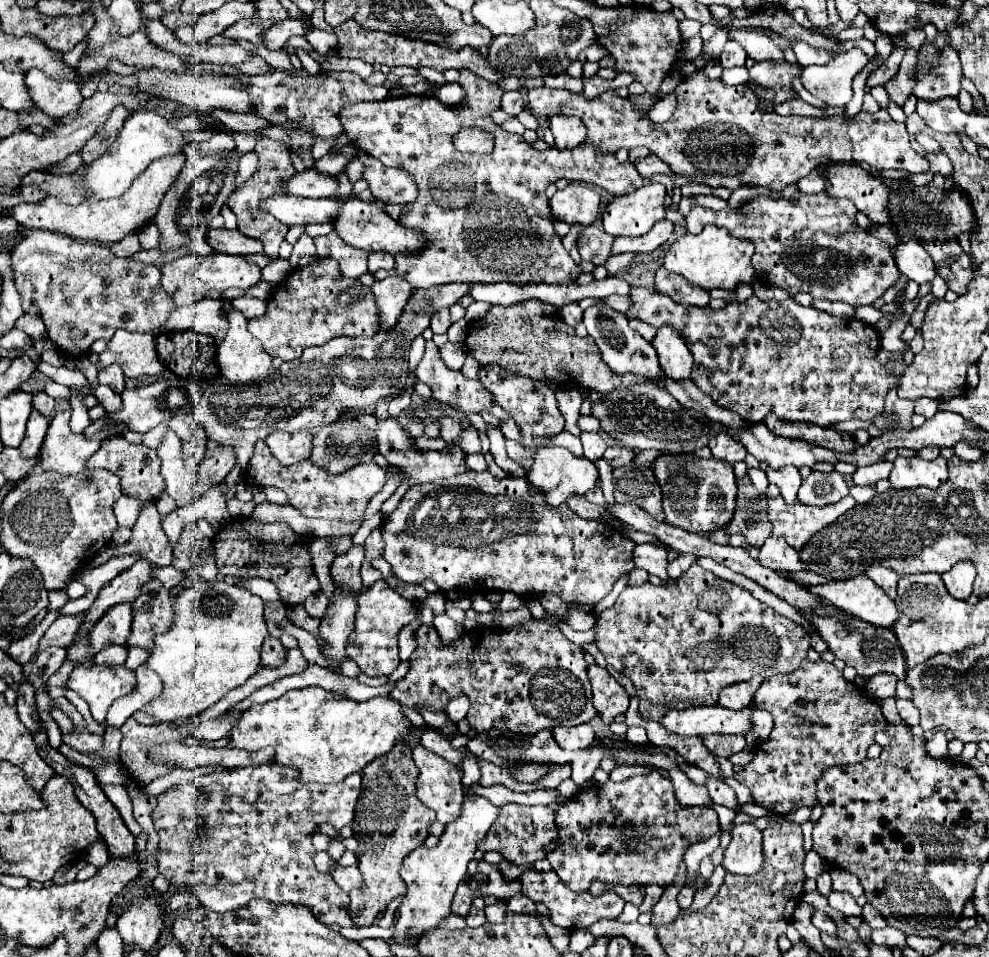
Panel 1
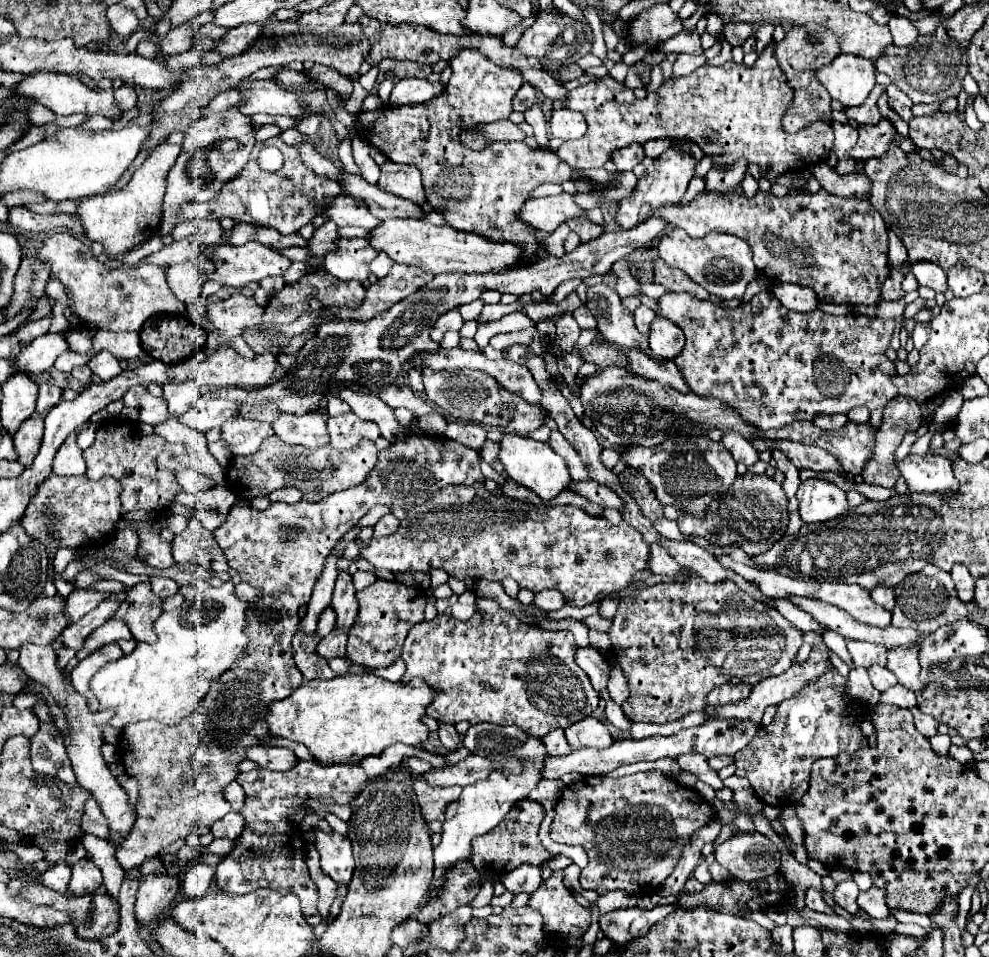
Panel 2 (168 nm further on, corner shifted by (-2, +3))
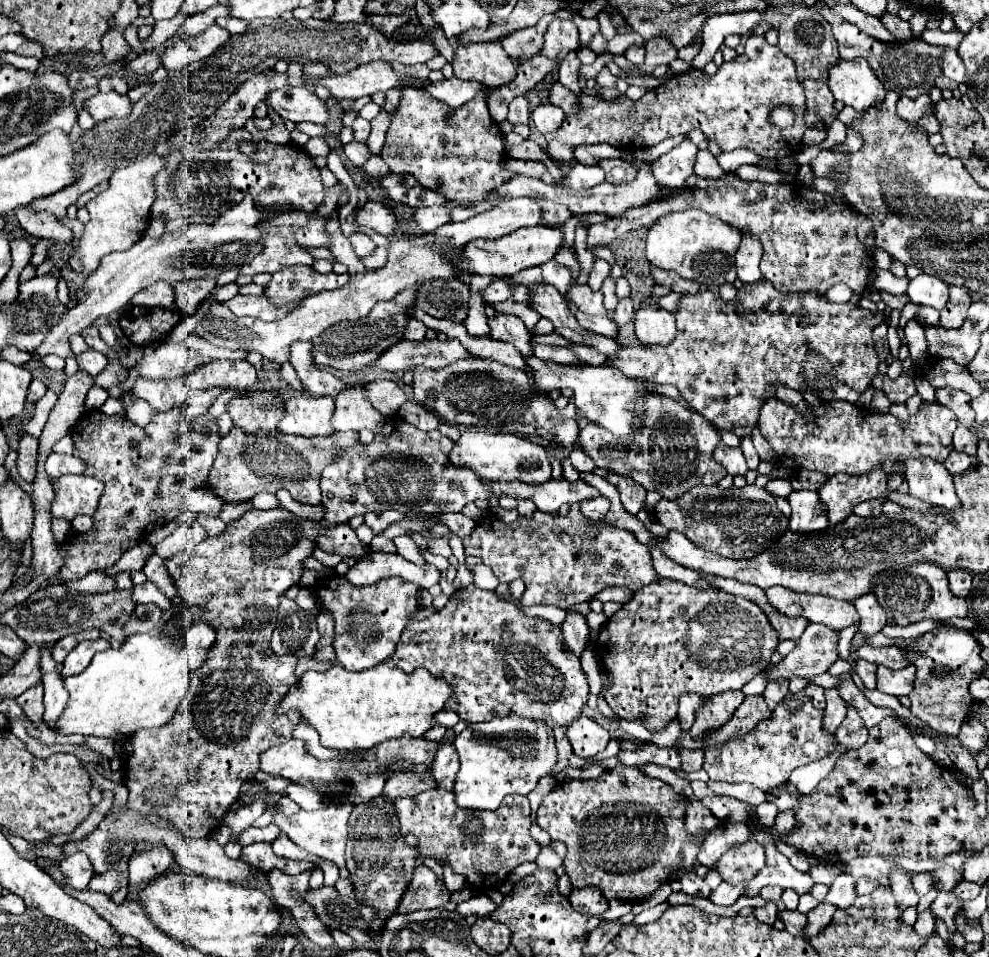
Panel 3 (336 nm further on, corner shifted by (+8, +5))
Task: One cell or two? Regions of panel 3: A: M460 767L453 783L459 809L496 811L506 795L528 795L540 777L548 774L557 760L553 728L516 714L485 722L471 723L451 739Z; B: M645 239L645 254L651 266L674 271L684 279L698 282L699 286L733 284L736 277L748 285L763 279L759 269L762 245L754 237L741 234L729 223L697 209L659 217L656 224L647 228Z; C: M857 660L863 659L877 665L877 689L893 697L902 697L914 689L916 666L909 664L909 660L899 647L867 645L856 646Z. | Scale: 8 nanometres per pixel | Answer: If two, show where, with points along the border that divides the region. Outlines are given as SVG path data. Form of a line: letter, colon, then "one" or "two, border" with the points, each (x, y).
A: one
B: two, border (743, 234), (734, 256), (737, 276)
C: two, border (909, 664), (896, 669), (886, 667), (881, 663), (877, 666)

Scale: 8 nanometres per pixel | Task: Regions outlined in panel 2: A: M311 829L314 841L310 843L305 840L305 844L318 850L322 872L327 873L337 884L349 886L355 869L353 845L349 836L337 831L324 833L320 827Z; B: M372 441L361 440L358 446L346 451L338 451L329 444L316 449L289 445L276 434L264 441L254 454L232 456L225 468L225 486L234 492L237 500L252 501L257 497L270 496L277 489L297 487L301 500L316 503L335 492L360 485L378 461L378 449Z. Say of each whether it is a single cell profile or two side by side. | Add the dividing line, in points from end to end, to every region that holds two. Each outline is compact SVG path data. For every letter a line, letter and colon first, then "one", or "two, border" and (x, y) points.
A: one
B: one

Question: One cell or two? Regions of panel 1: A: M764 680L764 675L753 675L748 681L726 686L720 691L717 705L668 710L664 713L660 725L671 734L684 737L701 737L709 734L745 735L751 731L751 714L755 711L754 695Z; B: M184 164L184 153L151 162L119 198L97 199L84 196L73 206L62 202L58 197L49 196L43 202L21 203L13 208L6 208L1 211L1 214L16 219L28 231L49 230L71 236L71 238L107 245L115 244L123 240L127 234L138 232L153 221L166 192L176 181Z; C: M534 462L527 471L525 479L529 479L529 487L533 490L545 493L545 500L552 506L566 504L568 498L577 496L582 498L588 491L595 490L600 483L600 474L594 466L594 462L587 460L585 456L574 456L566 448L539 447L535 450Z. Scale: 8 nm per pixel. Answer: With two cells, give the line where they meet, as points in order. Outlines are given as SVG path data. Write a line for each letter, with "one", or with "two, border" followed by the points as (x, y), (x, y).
A: two, border (717, 705), (734, 710), (752, 705)
B: one
C: one

